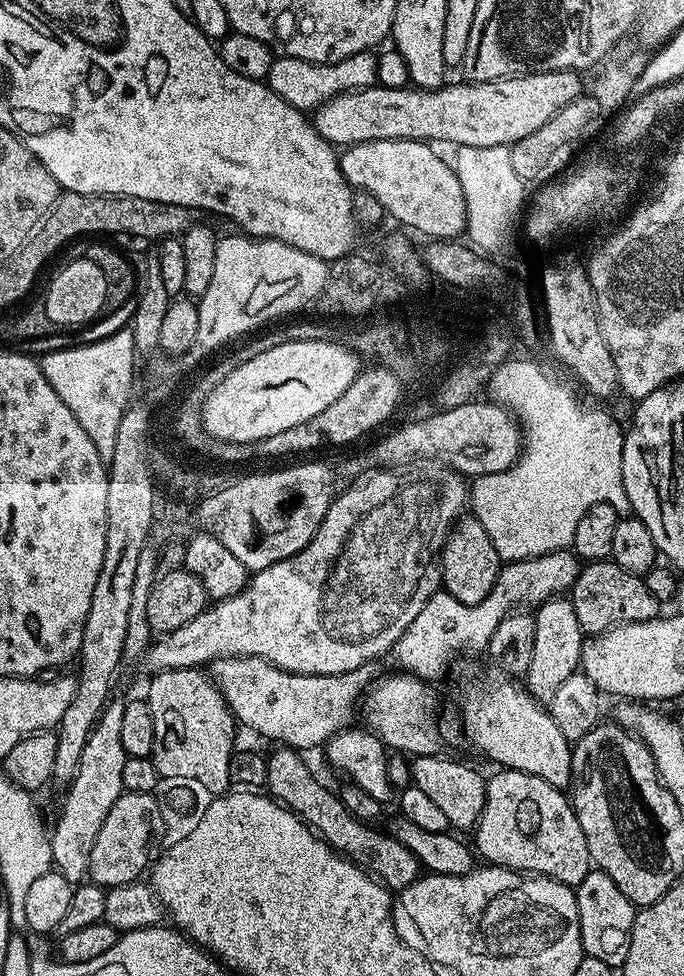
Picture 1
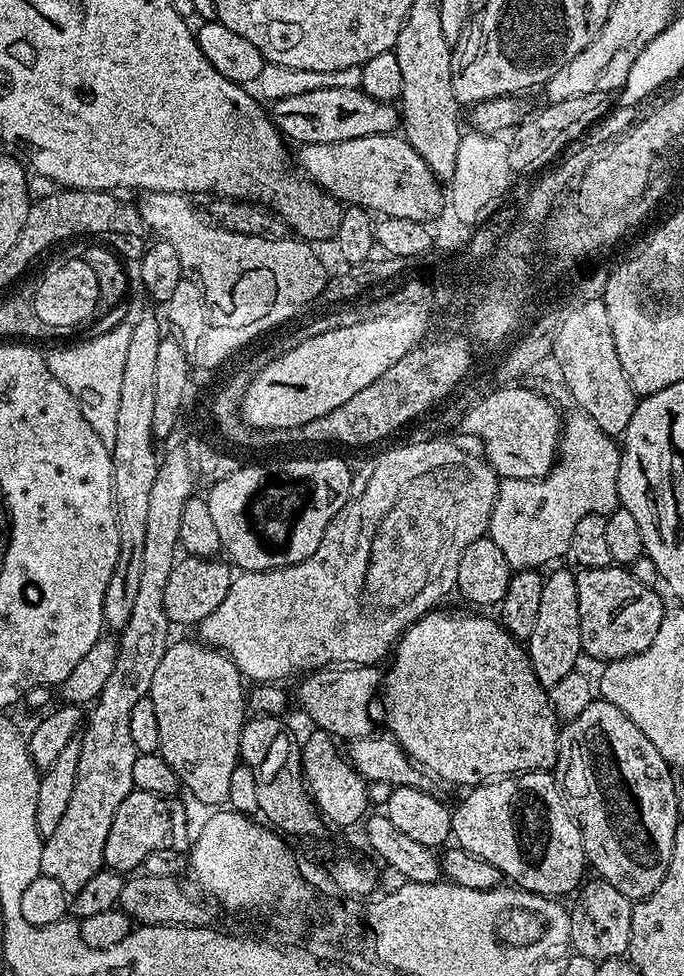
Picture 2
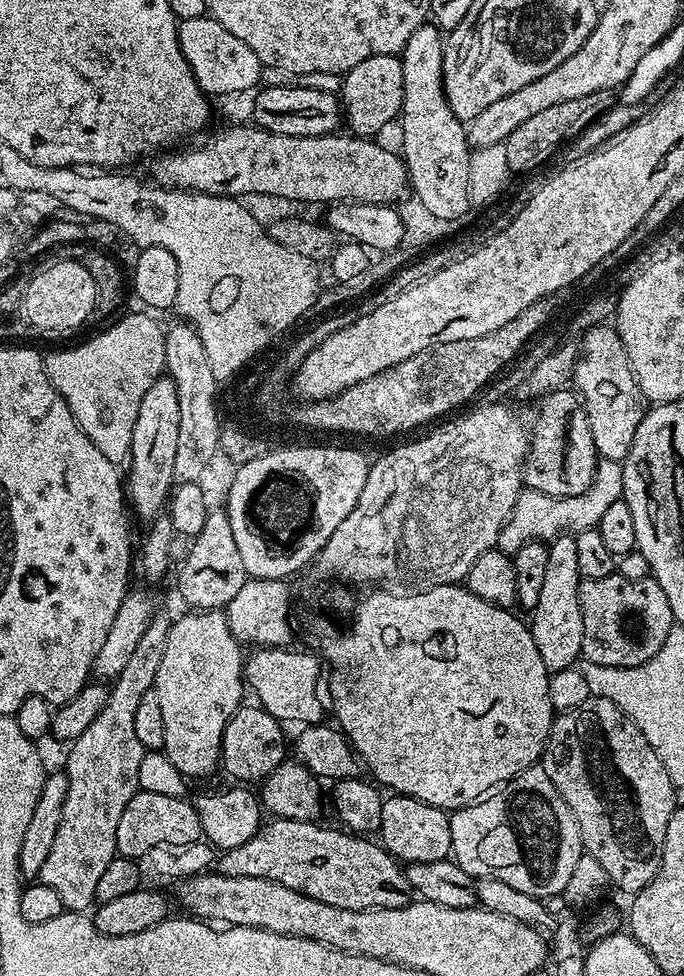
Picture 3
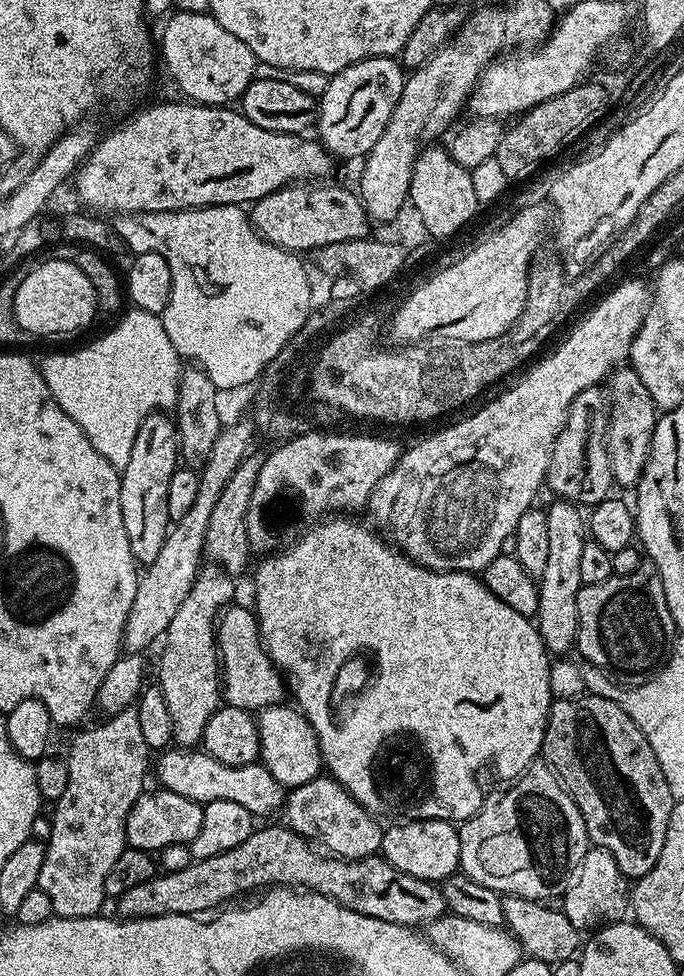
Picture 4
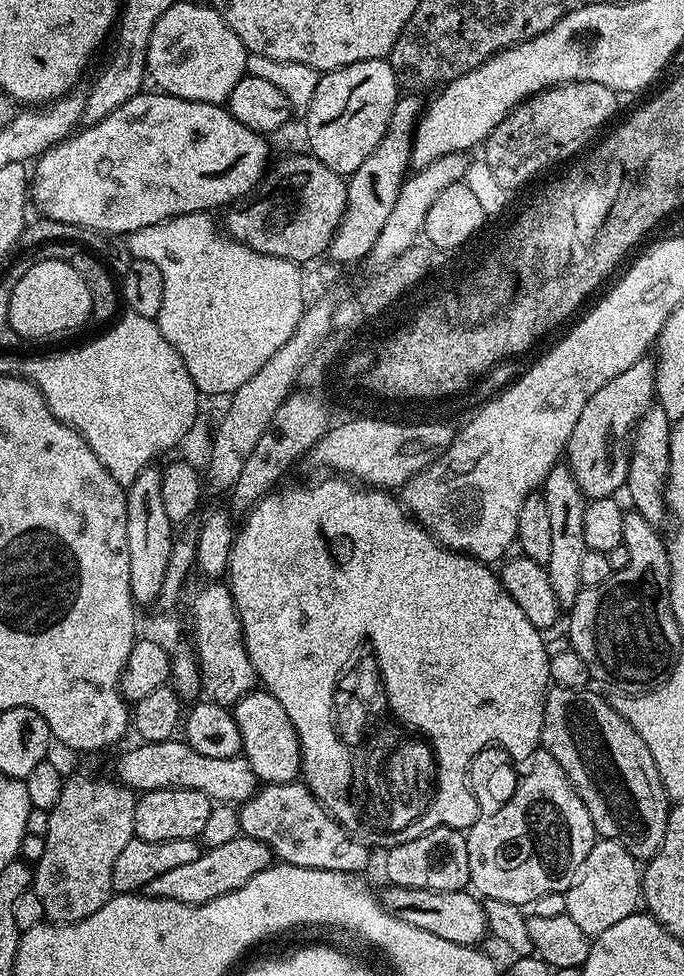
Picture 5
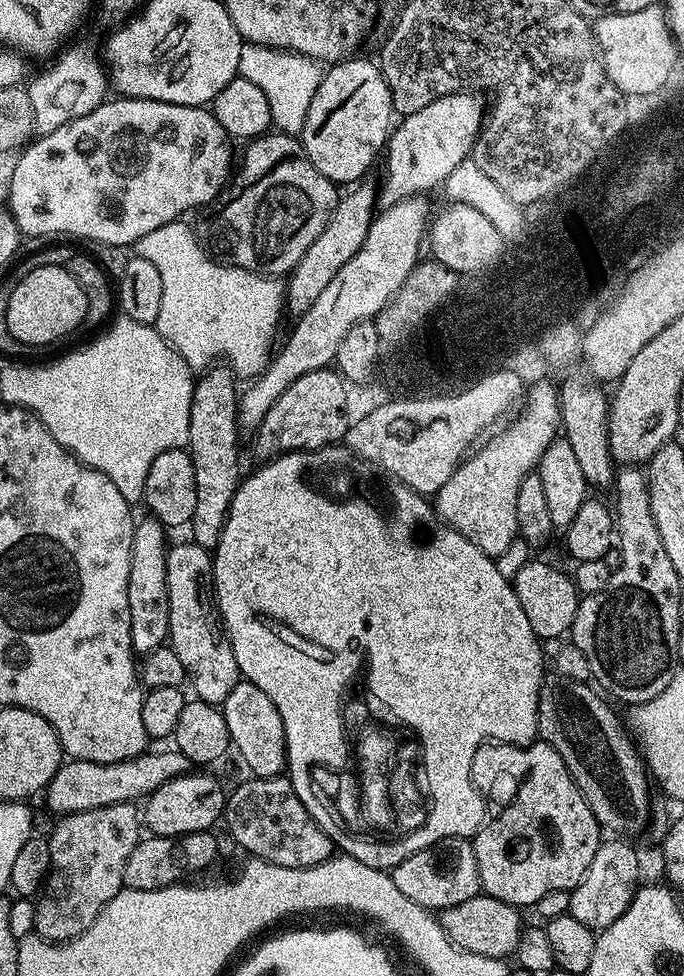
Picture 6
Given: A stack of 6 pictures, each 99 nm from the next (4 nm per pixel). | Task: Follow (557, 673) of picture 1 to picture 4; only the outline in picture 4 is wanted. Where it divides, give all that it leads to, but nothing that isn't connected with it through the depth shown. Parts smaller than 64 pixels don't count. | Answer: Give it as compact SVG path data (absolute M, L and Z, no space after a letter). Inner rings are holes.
M559 498L551 502L553 504L547 505L546 508L548 513L546 527L550 533L549 554L546 570L542 570L538 580L540 597L534 623L549 653L568 654L573 651L578 630L578 590L583 585L579 571L582 550L586 541L586 520L577 505Z

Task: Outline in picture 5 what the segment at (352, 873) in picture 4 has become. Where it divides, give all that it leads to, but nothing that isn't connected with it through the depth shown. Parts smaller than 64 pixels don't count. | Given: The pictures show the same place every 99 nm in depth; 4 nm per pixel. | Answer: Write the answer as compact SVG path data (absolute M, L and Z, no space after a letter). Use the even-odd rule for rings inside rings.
M239 834L225 845L201 851L194 862L186 862L186 866L177 866L162 874L162 878L154 878L154 882L150 882L142 892L145 896L153 896L155 900L205 904L214 898L222 898L222 894L230 894L246 886L246 882L250 882L254 874L262 874L262 870L272 867L273 863L274 855L267 845L258 838ZM395 886L387 890L389 891L388 900L386 899L388 911L397 913L400 919L410 922L410 926L418 926L418 930L430 930L430 934L438 934L438 938L446 938L446 942L454 942L461 946L479 945L479 940L489 935L484 905L471 891L443 892Z

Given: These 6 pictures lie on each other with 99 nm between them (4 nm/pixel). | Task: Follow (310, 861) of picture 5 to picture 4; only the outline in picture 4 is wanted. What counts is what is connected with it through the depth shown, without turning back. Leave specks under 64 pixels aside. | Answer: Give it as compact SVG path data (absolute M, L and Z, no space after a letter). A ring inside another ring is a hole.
M321 774L302 786L291 789L282 805L285 825L311 843L318 843L327 853L345 860L360 860L375 855L381 846L381 823L357 803L332 777Z

